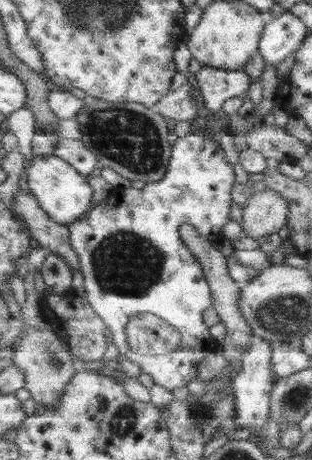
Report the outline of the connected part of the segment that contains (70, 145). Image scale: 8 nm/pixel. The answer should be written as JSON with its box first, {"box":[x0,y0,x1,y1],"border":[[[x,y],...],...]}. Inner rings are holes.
{"box":[54,139,101,177],"border":[[[60,139],[55,148],[54,155],[73,165],[82,175],[90,177],[101,168],[98,156],[81,139]]]}

